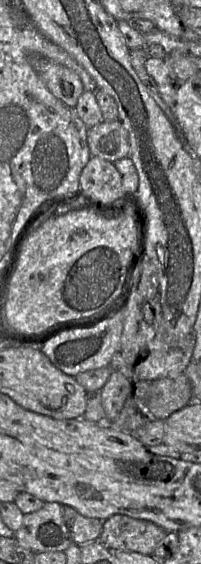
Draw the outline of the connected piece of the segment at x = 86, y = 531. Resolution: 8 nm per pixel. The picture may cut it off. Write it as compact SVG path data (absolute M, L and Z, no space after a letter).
M62 505L62 516L73 543L81 546L99 539L104 520L85 517L67 505Z

